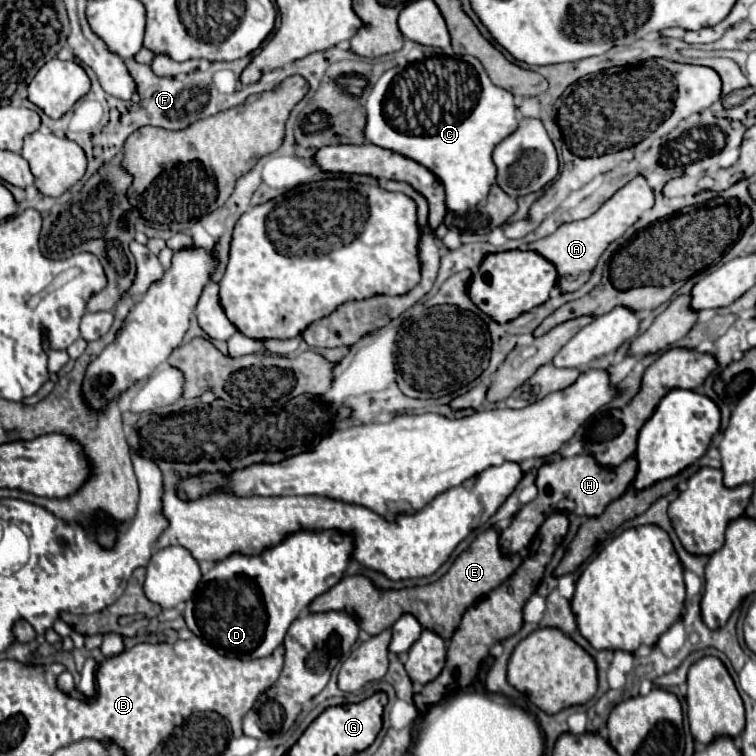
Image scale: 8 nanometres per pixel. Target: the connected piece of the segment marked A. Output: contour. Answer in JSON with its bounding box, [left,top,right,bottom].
[530,177,654,293]

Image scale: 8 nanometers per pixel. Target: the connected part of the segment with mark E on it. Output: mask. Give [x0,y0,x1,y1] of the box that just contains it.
[310,527,520,639]

